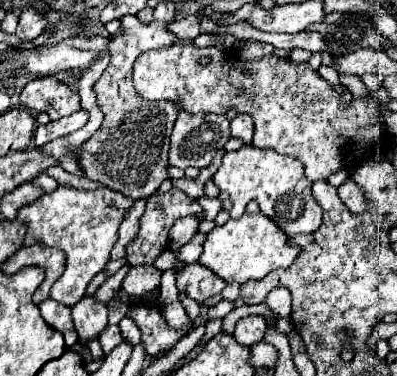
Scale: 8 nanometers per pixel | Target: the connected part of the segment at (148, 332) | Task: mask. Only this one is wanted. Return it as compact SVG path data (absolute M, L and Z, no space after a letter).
M136 305L128 315L140 327L142 343L146 347L146 353L152 355L152 357L164 353L166 349L170 349L190 329L190 323L184 325L182 329L178 329L178 331L170 329L166 325L164 317L158 313L158 309L148 309L146 305Z

